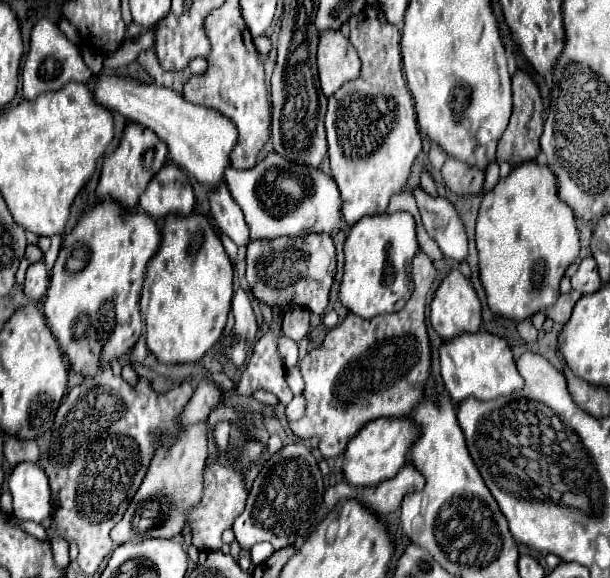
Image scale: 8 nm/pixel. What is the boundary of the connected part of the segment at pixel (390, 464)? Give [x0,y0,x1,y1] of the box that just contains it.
[343,418,419,488]

